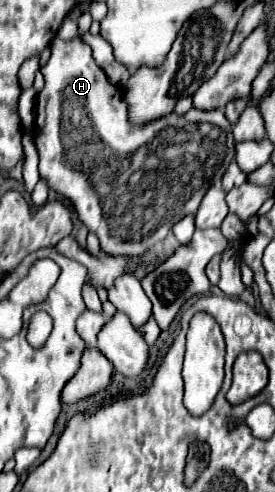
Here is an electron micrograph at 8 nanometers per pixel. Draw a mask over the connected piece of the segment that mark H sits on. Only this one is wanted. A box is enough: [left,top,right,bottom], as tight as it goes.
[34,38,236,256]

